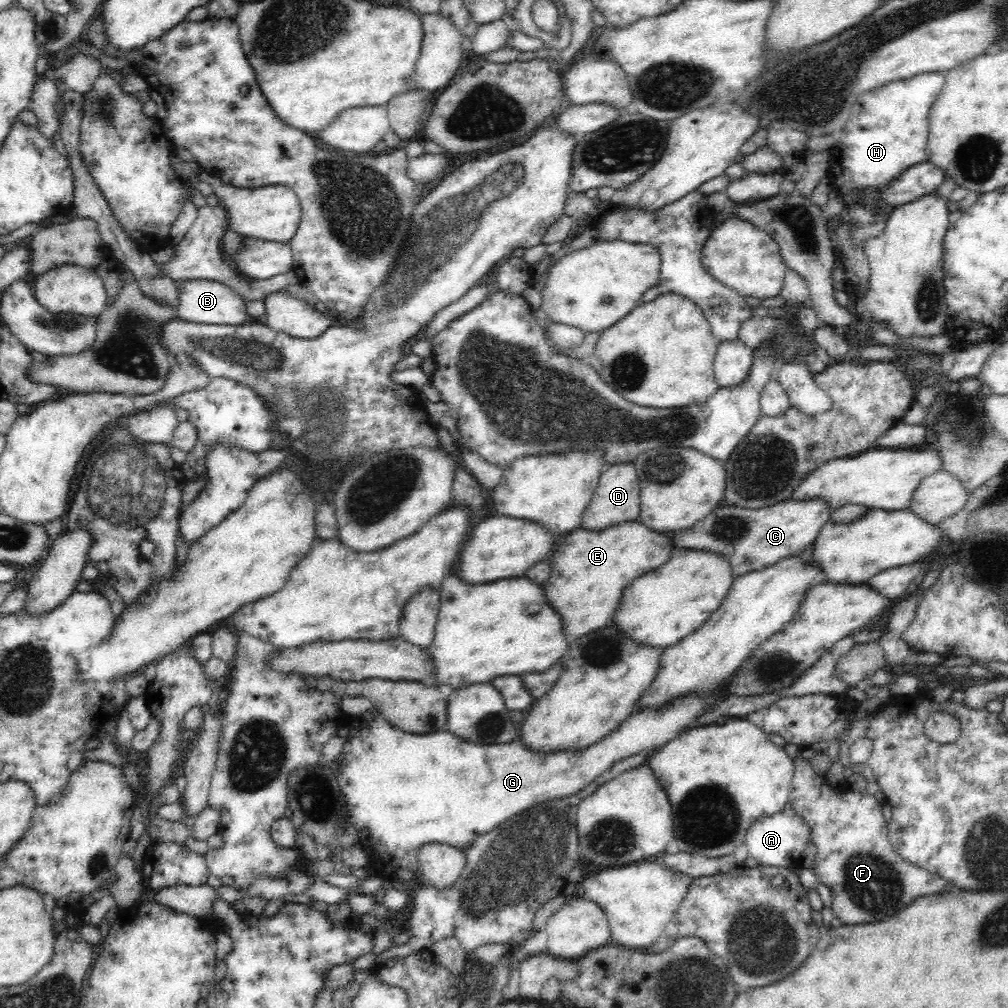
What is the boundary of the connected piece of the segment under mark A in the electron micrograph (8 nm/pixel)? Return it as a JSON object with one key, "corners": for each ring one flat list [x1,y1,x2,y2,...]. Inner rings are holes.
{"corners":[[786,804,782,812,776,812,772,816,765,816,753,822,747,830,745,844,749,856,753,856,758,865,795,867,800,865,802,851,811,840,810,827,806,821,789,804]]}

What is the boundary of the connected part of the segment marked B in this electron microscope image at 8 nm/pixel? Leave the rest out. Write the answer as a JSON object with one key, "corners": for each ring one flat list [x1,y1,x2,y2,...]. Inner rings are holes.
{"corners":[[190,279,178,283,176,313,180,319,198,324,236,326,251,321,246,313,246,301,232,287,218,281]]}

